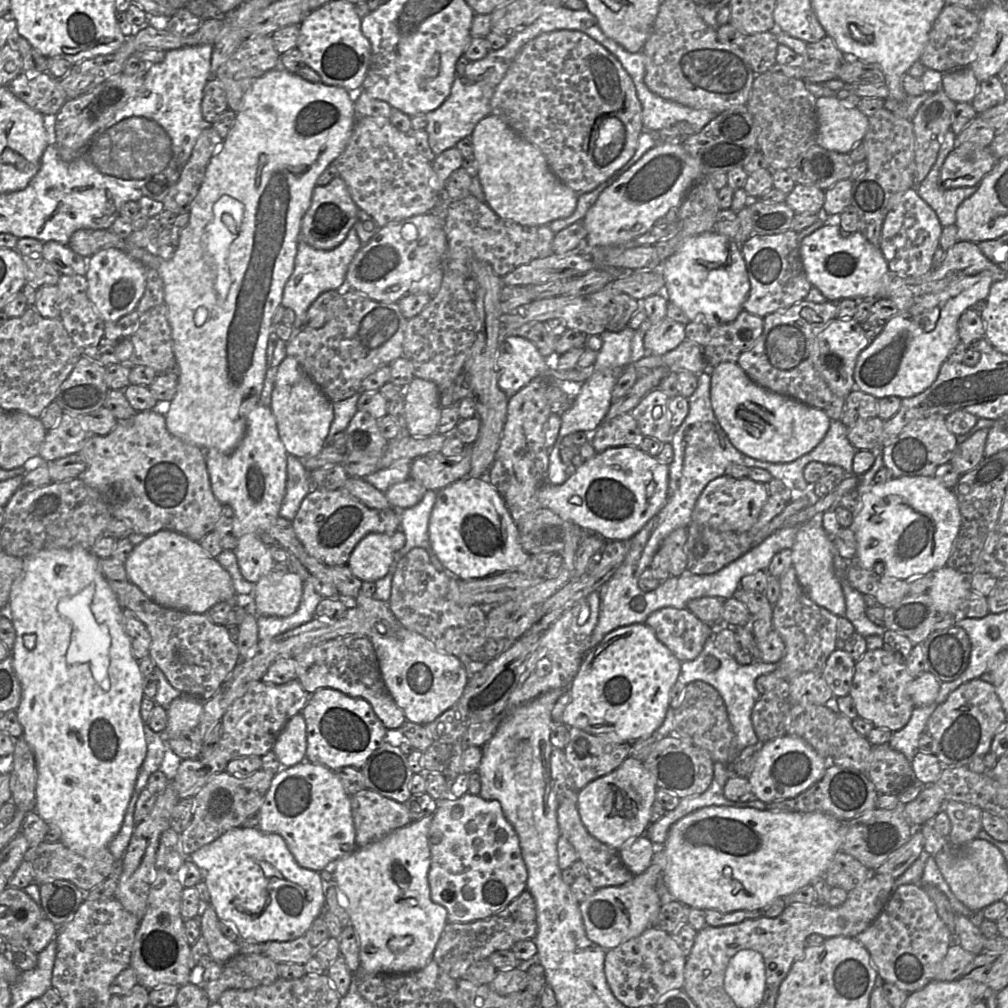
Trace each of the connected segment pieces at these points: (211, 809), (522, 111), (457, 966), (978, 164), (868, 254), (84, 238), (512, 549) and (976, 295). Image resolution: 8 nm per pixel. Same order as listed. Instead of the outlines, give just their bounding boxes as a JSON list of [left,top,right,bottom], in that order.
[[179,769,275,858],[490,30,643,195],[432,889,537,980],[940,143,998,189],[800,225,888,302],[68,229,127,259],[429,477,529,580],[853,272,993,400]]

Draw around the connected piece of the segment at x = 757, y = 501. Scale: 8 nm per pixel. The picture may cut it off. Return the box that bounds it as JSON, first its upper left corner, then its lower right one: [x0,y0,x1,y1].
[692,474,768,532]

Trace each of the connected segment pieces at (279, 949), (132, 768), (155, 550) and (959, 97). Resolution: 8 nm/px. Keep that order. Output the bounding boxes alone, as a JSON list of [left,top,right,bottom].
[[264,935,315,964],[7,546,147,857],[125,530,238,614],[942,68,979,103]]

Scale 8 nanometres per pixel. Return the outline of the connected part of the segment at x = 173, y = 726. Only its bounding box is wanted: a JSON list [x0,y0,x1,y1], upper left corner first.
[163,694,204,743]

